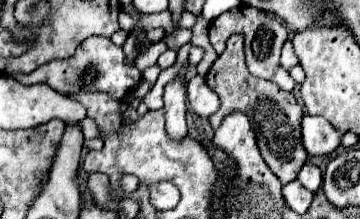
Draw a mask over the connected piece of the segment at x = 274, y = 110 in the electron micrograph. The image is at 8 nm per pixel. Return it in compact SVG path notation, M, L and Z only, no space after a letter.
M235 34L228 39L223 55L217 57L217 61L213 63L213 67L207 73L207 85L221 99L221 109L209 117L211 127L217 129L221 125L221 121L225 119L225 115L243 111L253 125L259 151L265 159L265 163L269 165L269 169L273 169L273 173L283 181L283 185L289 181L295 181L301 167L305 165L305 161L309 157L309 155L305 155L305 147L301 141L303 109L297 103L297 99L293 97L293 93L281 91L275 83L257 79L249 73L245 63L242 35Z

